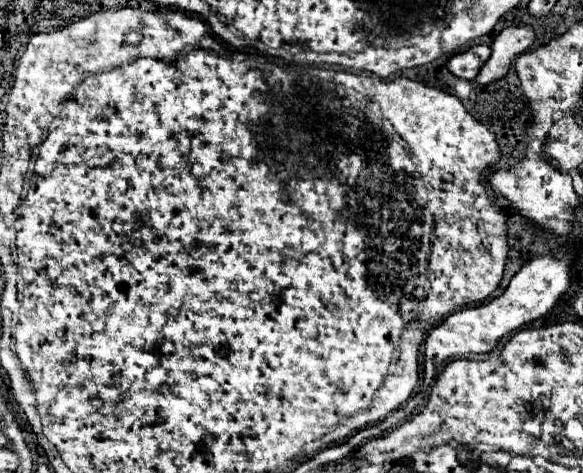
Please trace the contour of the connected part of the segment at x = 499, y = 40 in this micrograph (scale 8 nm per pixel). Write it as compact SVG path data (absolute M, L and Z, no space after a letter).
M515 25L515 27L503 29L499 35L495 35L493 45L491 45L493 53L487 59L487 63L481 67L475 81L479 85L487 85L491 81L505 77L511 63L519 55L529 51L533 41L535 41L535 31L531 25Z

